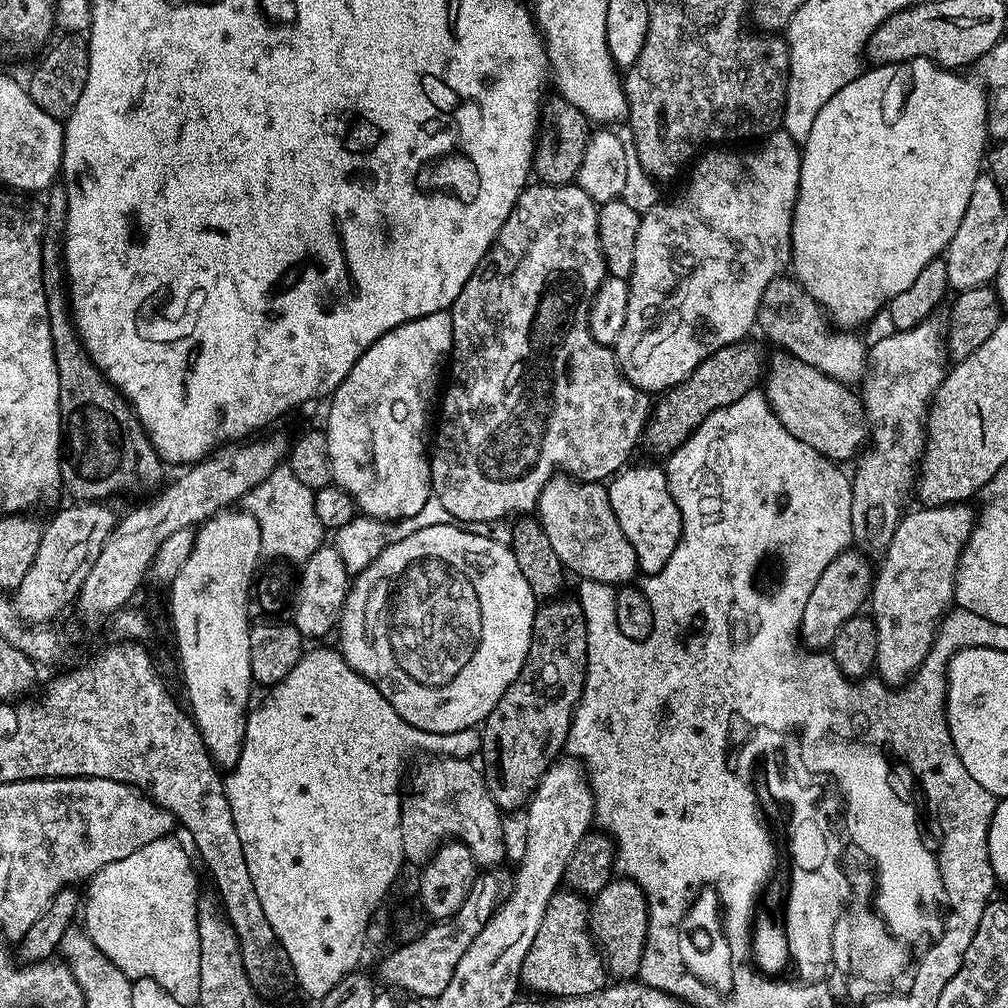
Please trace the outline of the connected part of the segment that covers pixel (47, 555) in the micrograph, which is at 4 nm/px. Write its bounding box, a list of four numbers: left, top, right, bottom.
[12,501,118,624]

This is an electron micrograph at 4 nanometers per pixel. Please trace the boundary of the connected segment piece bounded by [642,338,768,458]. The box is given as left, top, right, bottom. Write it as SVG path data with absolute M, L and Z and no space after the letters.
M745 338L738 343L732 343L730 346L724 346L715 351L710 358L704 359L686 379L663 393L657 399L648 424L644 429L643 447L646 446L652 453L661 456L661 458L667 457L671 455L674 449L684 444L686 438L714 409L730 405L731 402L736 402L742 398L742 395L755 391L765 375L768 353L766 354L767 347L761 341L758 343L752 339Z

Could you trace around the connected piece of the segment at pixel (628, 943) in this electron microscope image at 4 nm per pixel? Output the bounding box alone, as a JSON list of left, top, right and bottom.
[588,878,648,982]

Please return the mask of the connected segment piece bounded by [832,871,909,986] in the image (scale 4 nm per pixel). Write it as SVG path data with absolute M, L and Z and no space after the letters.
M871 871L851 873L850 896L851 903L841 915L838 926L834 926L832 959L850 974L865 977L870 986L888 984L907 966L909 949L888 931L884 920L870 903L874 896L874 876Z

